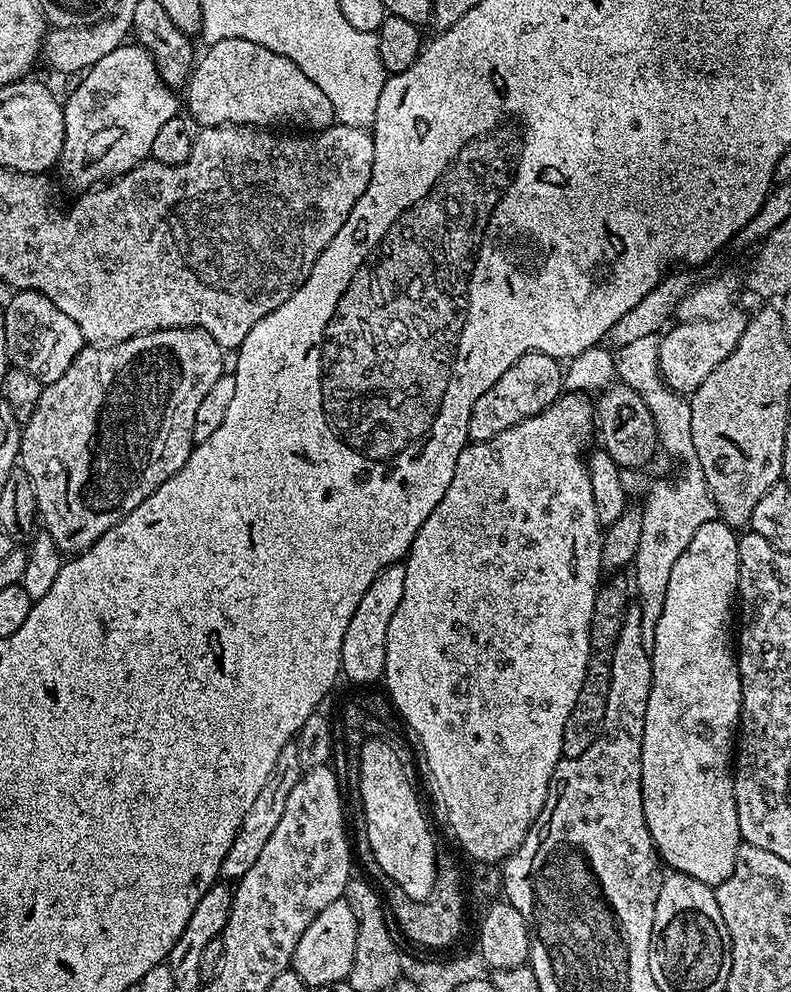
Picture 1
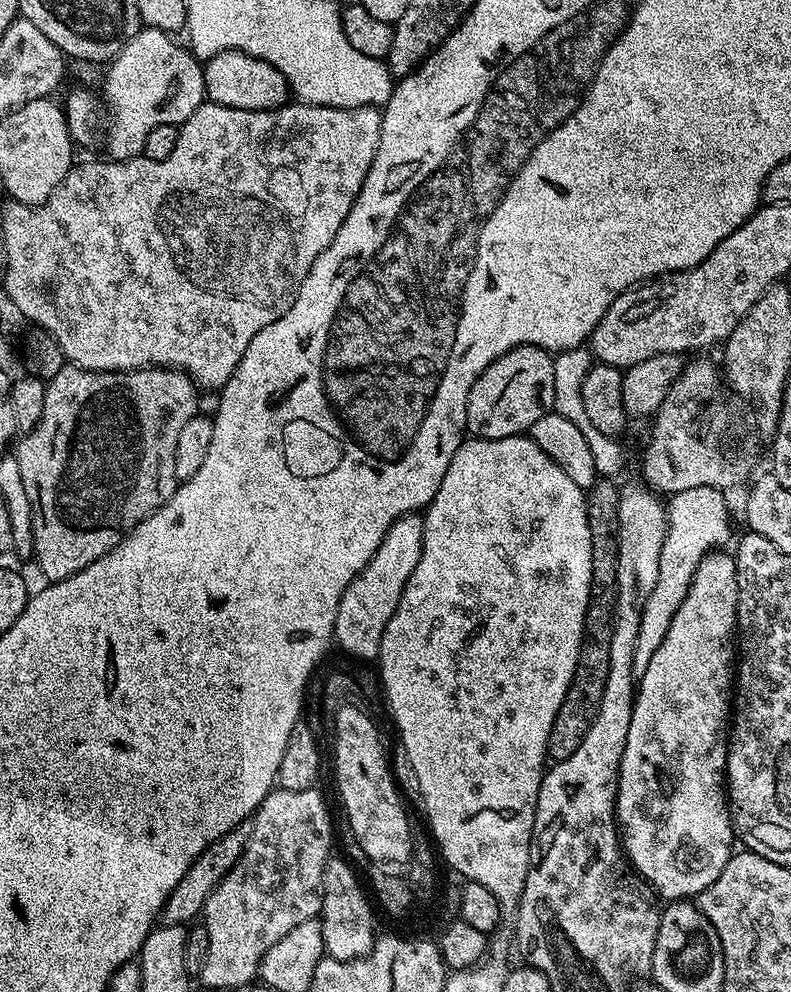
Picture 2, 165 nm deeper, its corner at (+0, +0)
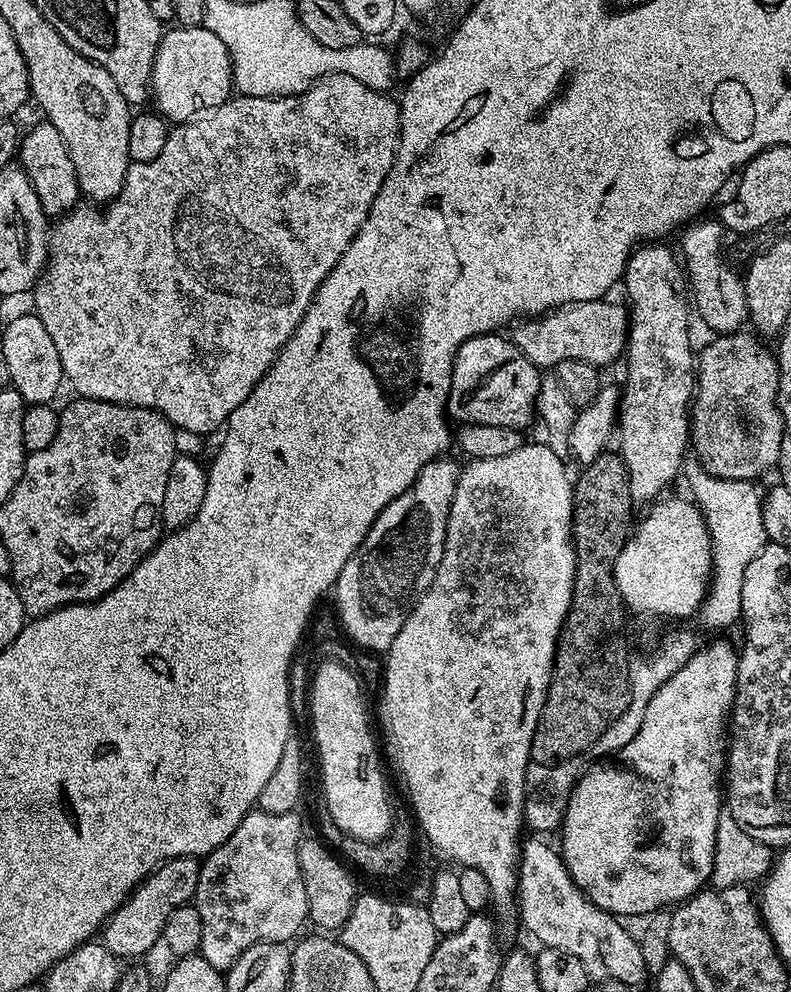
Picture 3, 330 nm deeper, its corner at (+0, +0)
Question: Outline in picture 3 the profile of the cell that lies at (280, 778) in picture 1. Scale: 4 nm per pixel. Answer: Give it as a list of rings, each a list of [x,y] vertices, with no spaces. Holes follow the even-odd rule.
[[[176,856],[173,860],[165,860],[164,863],[158,865],[155,870],[148,875],[148,877],[136,887],[133,892],[130,893],[126,897],[126,899],[122,902],[122,906],[118,906],[114,910],[114,914],[109,916],[107,920],[104,922],[104,926],[102,929],[102,942],[106,945],[109,950],[113,952],[115,956],[119,956],[121,958],[127,958],[127,956],[144,956],[148,951],[151,950],[155,944],[159,945],[161,943],[161,936],[163,934],[163,927],[166,925],[166,920],[169,918],[170,914],[174,913],[174,910],[178,910],[179,907],[187,905],[189,901],[195,897],[196,887],[198,886],[198,878],[200,877],[200,866],[201,861],[194,856]]]

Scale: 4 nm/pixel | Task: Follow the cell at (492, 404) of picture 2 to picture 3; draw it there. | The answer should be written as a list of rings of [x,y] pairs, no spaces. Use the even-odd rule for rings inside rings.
[[[489,334],[487,336],[475,336],[466,342],[462,342],[462,346],[458,346],[456,357],[452,363],[452,373],[450,374],[450,390],[448,391],[448,403],[446,411],[453,421],[460,424],[481,424],[482,426],[510,426],[521,430],[527,429],[526,426],[537,415],[536,400],[539,398],[540,379],[542,377],[541,369],[536,367],[534,362],[530,362],[530,358],[526,358],[526,354],[522,354],[522,350],[518,350],[511,339],[500,337],[500,334]]]

